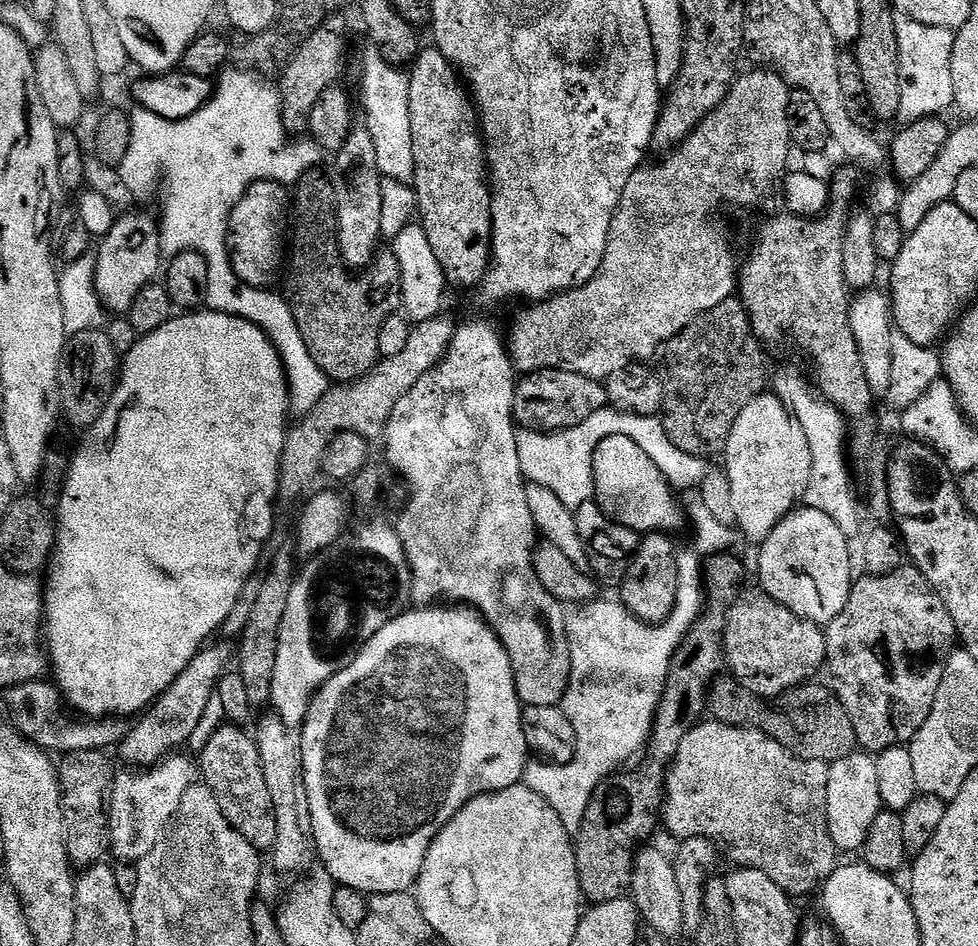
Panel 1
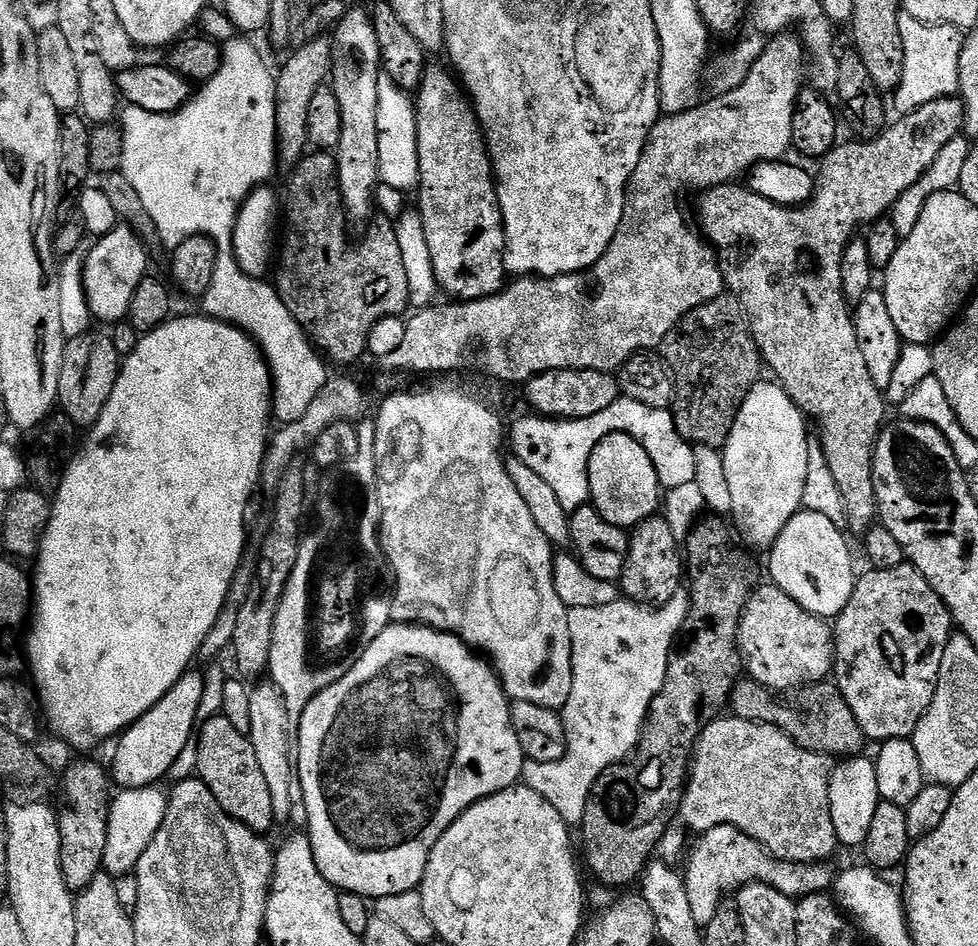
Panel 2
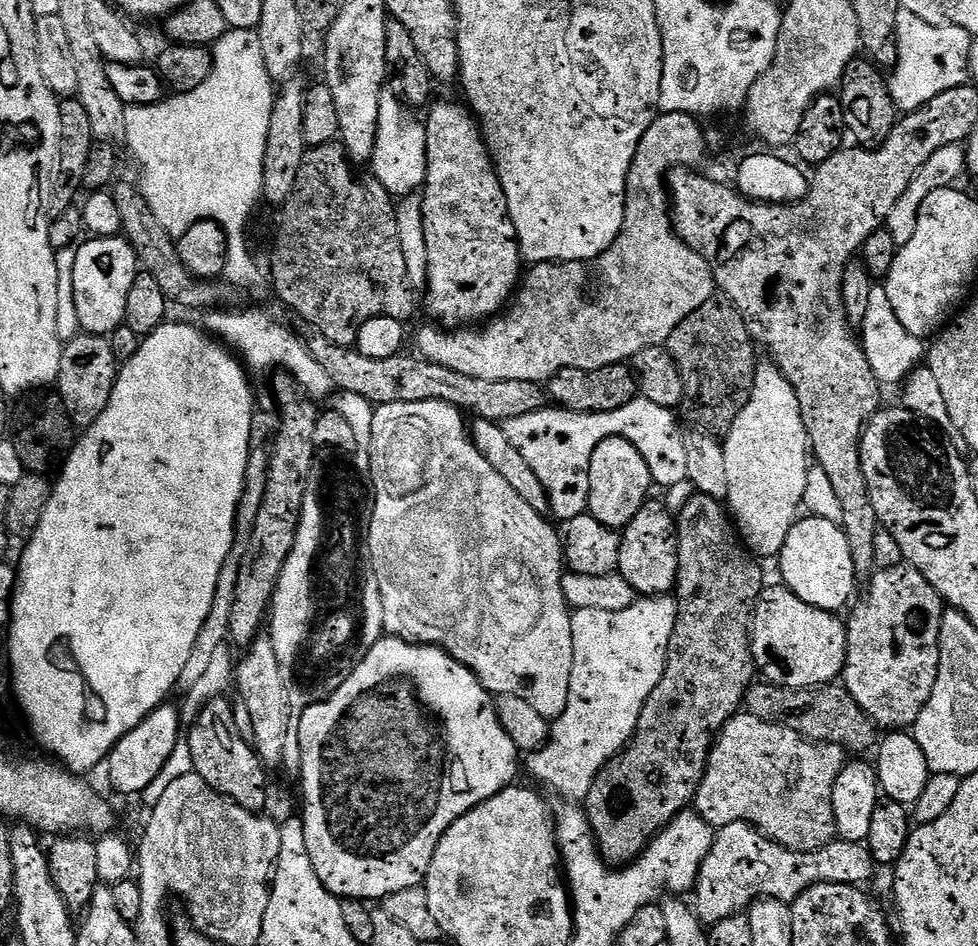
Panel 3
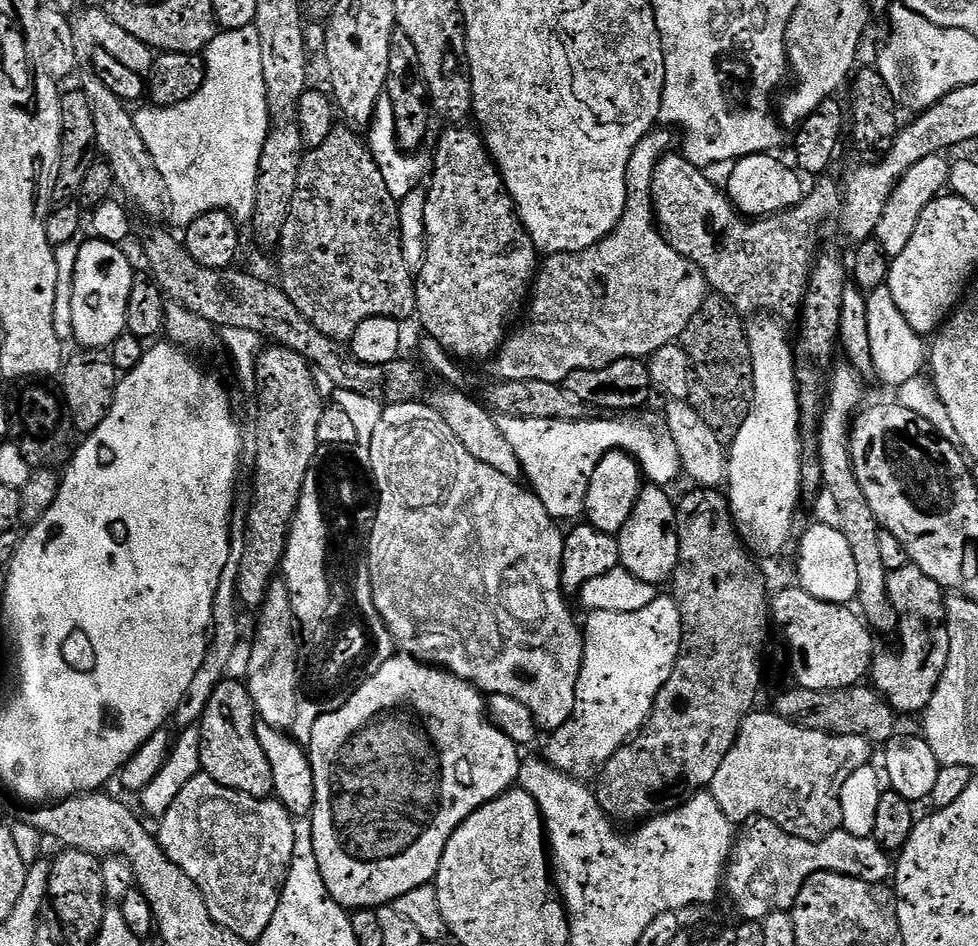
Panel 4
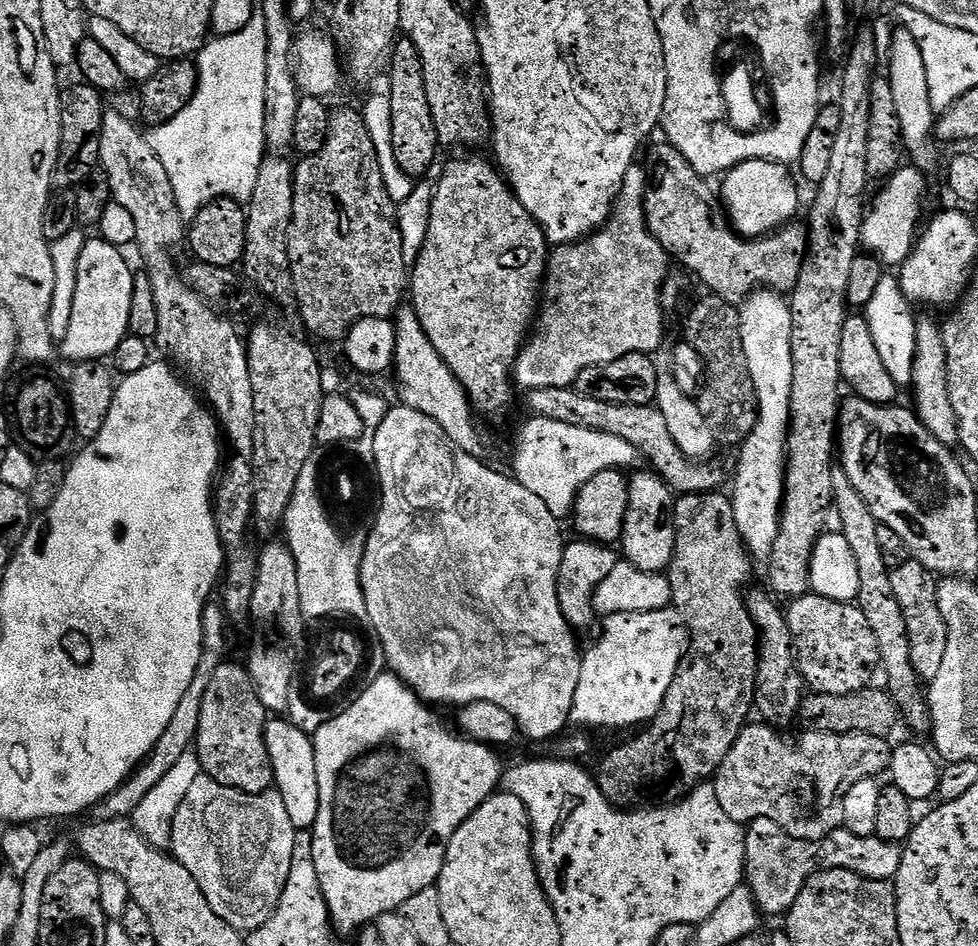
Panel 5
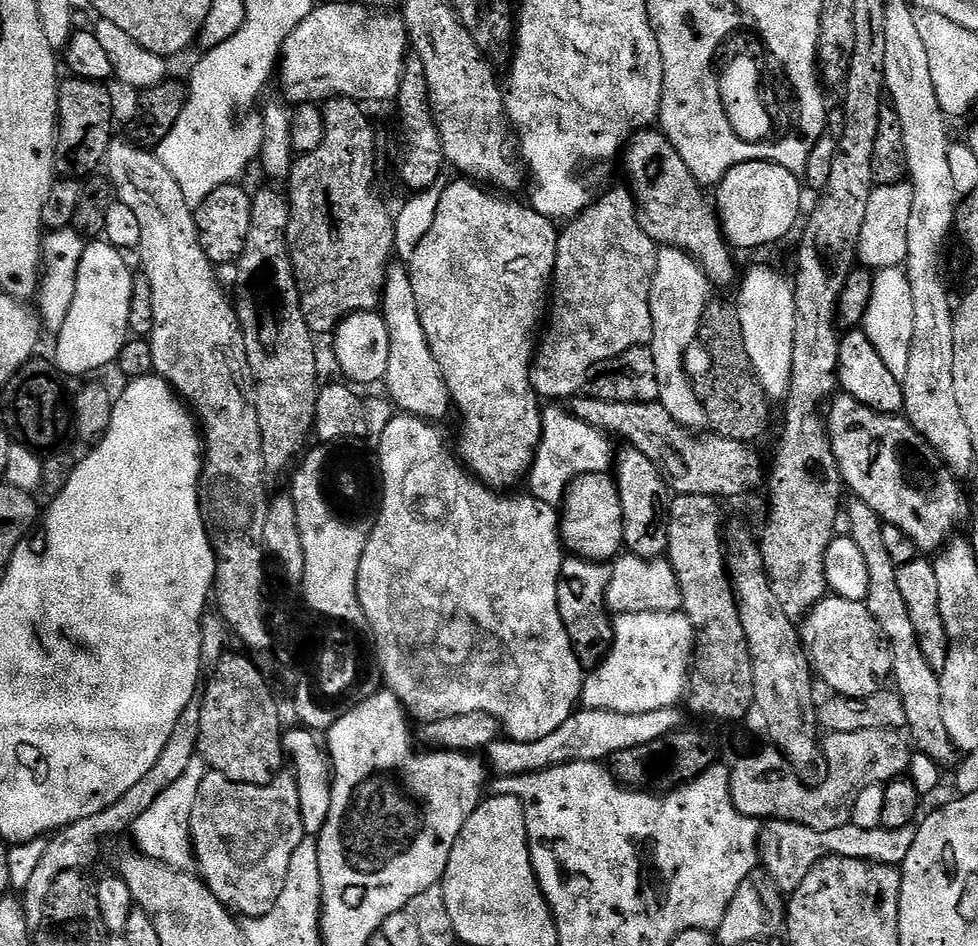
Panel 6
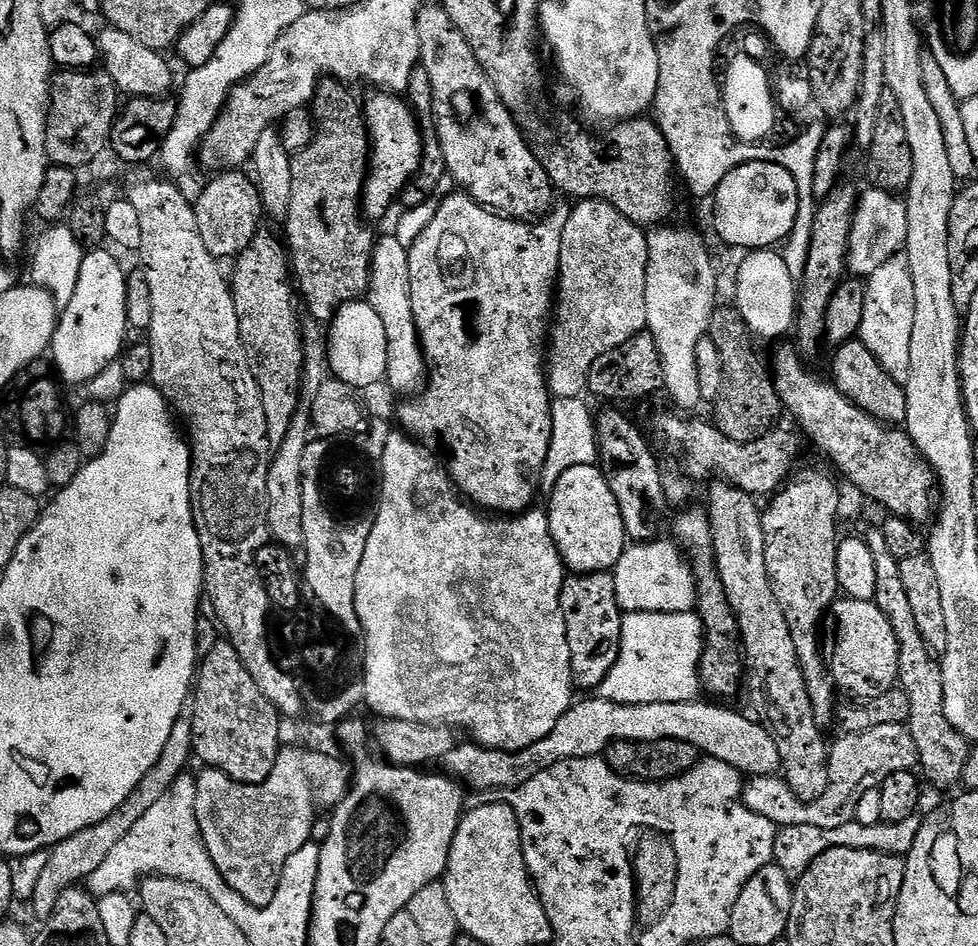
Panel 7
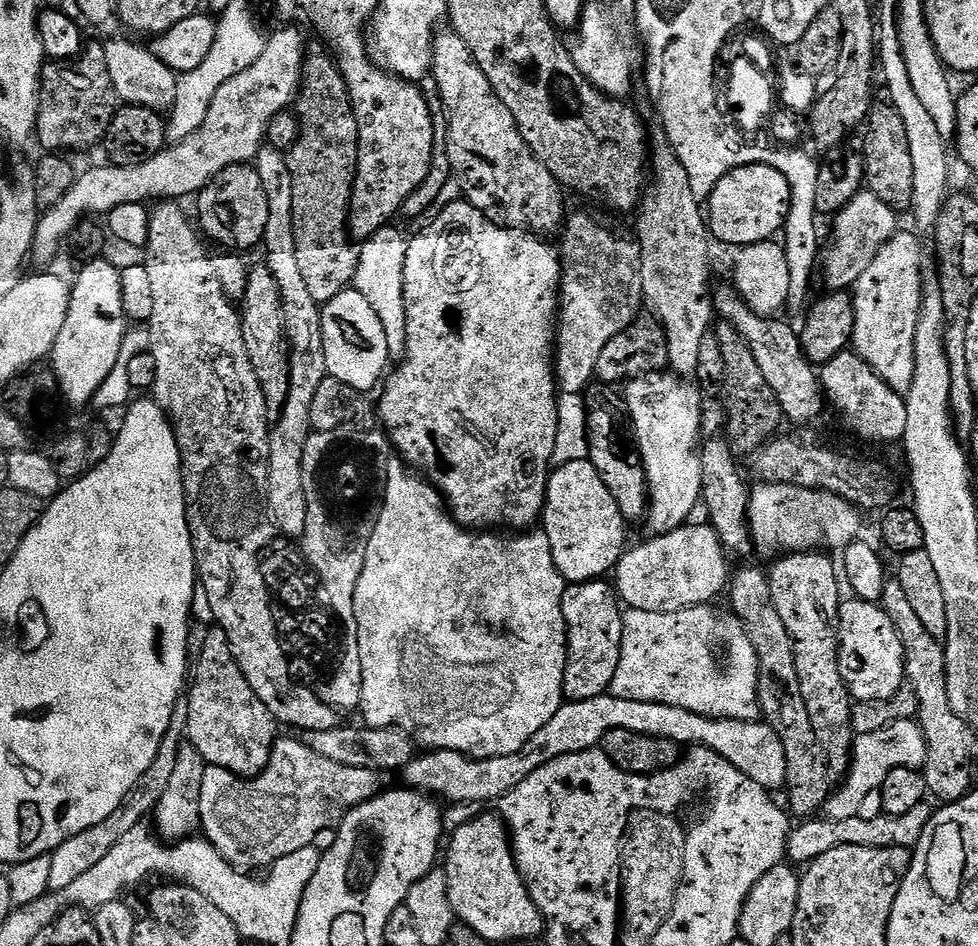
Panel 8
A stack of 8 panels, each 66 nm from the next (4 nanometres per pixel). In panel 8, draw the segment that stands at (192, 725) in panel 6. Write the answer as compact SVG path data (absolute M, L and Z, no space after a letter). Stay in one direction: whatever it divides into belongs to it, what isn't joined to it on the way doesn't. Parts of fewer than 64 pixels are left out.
M180 722L173 723L164 736L158 754L150 762L149 769L142 774L142 778L138 778L138 782L130 790L122 806L114 810L114 814L106 818L106 822L98 822L98 826L90 826L90 830L74 834L74 838L62 842L62 846L58 846L56 851L51 853L54 867L50 870L50 889L59 890L70 886L70 882L74 882L78 874L86 874L86 870L91 870L96 863L102 862L102 858L106 858L106 854L110 854L110 850L114 850L118 842L122 842L125 834L130 834L134 826L145 823L155 813L156 803L160 801L162 794L166 794L166 786L170 786L170 774L174 774L174 762L178 762L178 754L185 740L185 725Z

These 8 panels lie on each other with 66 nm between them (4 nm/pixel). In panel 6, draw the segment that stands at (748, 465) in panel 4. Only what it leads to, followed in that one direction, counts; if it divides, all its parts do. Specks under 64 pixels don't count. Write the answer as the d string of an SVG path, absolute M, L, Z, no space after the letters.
M752 268L743 273L739 281L740 297L734 300L740 321L742 322L742 338L746 342L746 354L750 354L750 362L762 390L769 401L780 402L787 397L790 378L792 377L792 359L794 358L794 284L791 279L779 276L772 268Z

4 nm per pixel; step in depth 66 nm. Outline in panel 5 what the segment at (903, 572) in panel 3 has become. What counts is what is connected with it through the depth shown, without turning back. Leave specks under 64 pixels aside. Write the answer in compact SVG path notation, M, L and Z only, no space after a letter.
M909 558L902 566L891 569L890 586L894 586L894 598L898 598L898 606L902 606L902 614L906 618L912 664L921 681L931 682L938 678L938 670L942 670L948 641L948 627L942 618L942 610L938 610L938 577L915 558Z

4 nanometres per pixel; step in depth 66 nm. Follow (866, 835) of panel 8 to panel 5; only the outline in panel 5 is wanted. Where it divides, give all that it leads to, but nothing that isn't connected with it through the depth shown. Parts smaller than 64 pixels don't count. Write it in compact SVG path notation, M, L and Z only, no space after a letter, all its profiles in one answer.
M770 818L754 819L746 829L746 884L765 915L785 915L797 901L805 882L819 870L846 869L871 880L892 880L901 868L903 847L900 844L886 842L875 835L858 836L846 827L820 840L794 838Z

